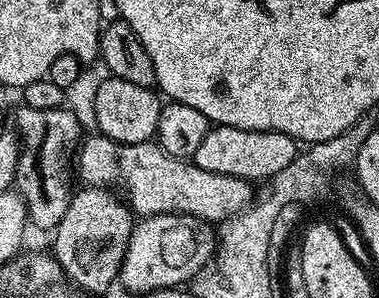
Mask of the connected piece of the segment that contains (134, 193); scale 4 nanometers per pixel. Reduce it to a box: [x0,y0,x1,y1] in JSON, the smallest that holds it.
[75,136,255,223]

